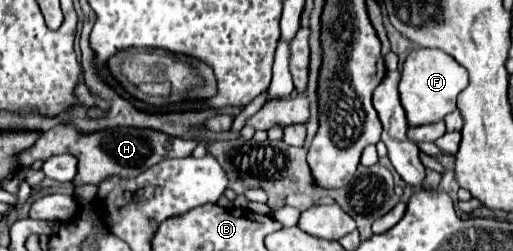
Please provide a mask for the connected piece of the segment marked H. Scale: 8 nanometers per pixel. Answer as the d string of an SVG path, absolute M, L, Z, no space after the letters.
M60 122L52 130L44 132L38 142L18 158L20 166L28 166L34 160L48 160L52 154L72 154L78 158L78 172L72 180L74 186L82 184L100 184L110 176L118 178L136 178L160 160L166 158L186 158L196 148L196 140L176 138L152 128L134 128L134 126L116 126L98 132L84 134L70 122Z

